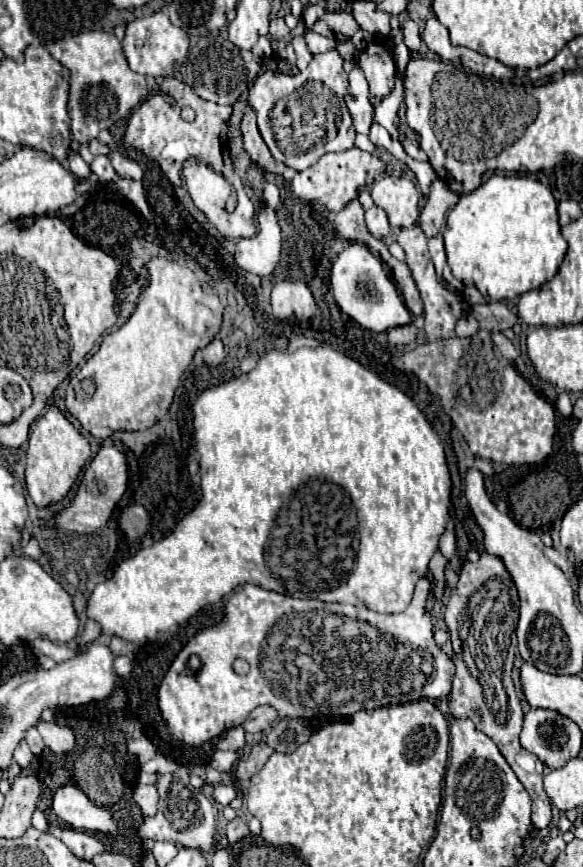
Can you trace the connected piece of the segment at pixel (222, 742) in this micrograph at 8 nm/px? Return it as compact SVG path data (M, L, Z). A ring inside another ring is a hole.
M236 726L232 728L226 738L220 738L218 740L218 750L242 750L244 748L244 728L242 726Z

